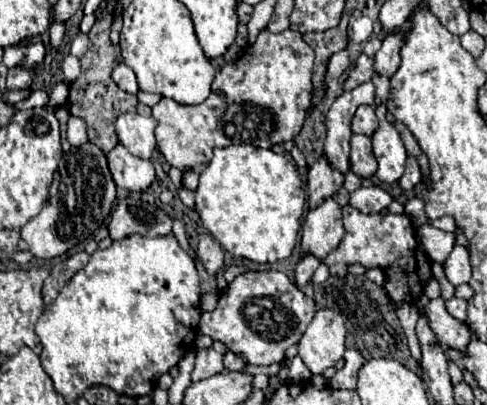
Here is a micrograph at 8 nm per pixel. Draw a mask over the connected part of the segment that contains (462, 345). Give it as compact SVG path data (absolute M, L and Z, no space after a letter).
M441 296L429 302L427 316L429 316L429 324L431 324L433 332L437 334L439 342L445 348L455 348L455 350L467 352L467 346L471 342L471 332L465 322L459 322L447 314L445 300Z

